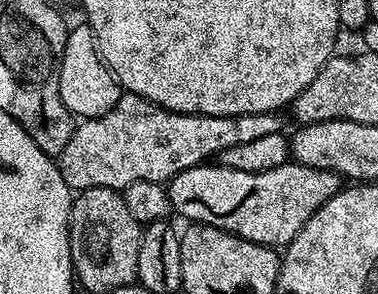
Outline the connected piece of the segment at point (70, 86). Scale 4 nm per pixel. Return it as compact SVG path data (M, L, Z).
M80 22L77 28L72 26L68 29L66 46L60 63L58 90L62 94L66 110L70 110L73 117L84 120L92 120L95 116L109 112L122 94L116 75L110 71L99 50L96 49L96 39L87 23Z

